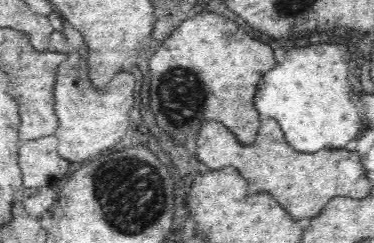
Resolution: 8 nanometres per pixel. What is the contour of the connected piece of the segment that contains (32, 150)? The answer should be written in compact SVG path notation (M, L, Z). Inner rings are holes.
M57 137L27 141L19 149L19 165L23 173L23 188L57 188L68 177L70 161L57 153Z

